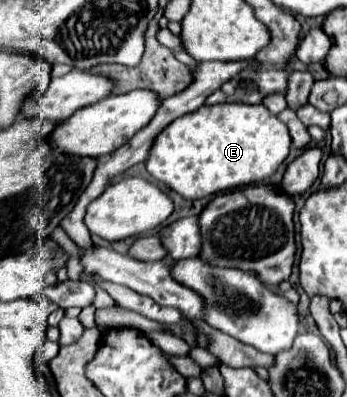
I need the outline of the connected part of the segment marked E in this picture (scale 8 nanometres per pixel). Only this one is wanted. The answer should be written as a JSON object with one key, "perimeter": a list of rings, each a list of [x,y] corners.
{"perimeter":[[[206,104],[196,112],[176,118],[154,138],[146,170],[180,196],[196,200],[266,180],[286,160],[288,152],[290,134],[266,106]]]}

